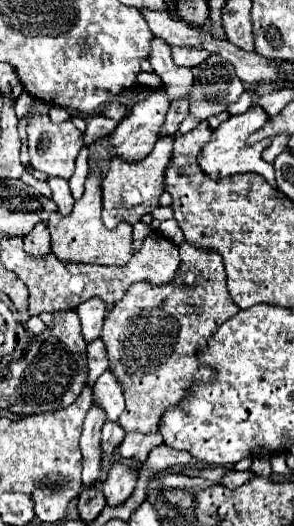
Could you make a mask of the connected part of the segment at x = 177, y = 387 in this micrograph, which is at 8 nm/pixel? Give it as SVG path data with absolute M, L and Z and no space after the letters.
M182 241L178 247L182 259L174 281L168 281L166 285L150 285L148 281L134 283L128 289L126 297L122 297L122 301L118 301L118 305L114 305L108 311L100 335L108 347L110 369L124 385L126 409L120 415L118 423L126 433L132 431L156 433L162 413L170 405L178 405L178 401L182 401L182 397L190 393L190 385L194 385L194 381L214 381L214 369L206 369L206 365L198 365L198 349L206 349L206 341L218 331L218 327L240 311L228 293L222 257L214 253L214 249L198 249L188 241Z

